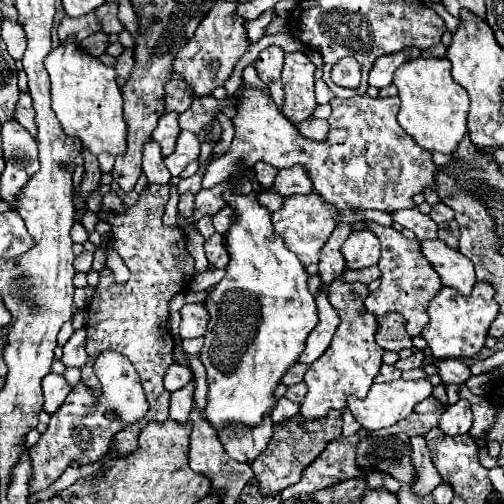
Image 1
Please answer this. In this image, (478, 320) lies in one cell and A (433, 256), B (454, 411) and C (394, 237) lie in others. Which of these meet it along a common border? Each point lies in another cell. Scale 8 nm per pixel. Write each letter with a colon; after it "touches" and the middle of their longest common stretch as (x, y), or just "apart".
A: touches (459, 290)
B: apart
C: touches (427, 311)

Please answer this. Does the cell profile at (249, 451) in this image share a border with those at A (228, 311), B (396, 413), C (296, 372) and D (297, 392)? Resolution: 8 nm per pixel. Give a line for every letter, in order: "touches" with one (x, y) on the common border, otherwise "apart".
A: touches (244, 423)
B: apart
C: apart
D: apart

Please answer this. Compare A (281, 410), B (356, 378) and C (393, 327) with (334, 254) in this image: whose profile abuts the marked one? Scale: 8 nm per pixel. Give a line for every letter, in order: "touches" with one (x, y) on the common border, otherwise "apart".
A: apart
B: touches (332, 282)
C: apart

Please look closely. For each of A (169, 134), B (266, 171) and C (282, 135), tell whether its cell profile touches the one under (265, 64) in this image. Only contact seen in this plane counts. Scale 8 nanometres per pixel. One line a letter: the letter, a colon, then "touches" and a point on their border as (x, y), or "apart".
A: apart
B: apart
C: touches (274, 101)

